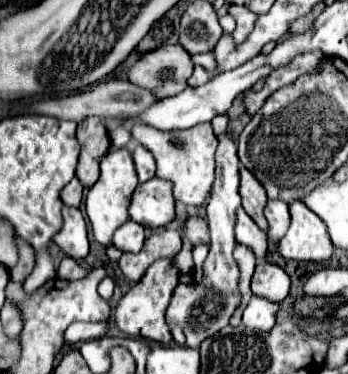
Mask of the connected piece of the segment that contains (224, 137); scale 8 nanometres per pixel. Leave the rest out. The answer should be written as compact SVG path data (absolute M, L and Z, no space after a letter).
M231 129L217 135L217 173L213 193L207 205L207 223L211 231L211 249L203 263L203 279L199 285L179 285L173 293L171 305L167 309L167 323L179 323L185 331L187 345L197 349L205 337L213 337L219 329L223 329L233 311L237 309L241 295L237 293L237 263L233 259L235 247L235 211L241 205L239 195L239 157L237 157L237 141L233 141Z

